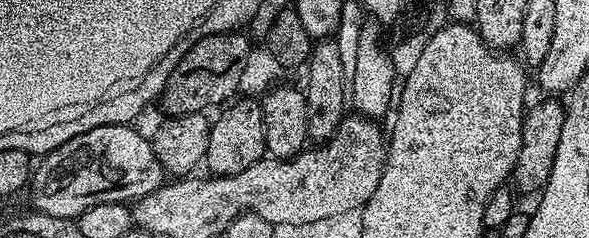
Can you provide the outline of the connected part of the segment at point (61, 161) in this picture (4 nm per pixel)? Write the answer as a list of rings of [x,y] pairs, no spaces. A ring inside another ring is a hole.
[[[132,125],[91,128],[91,132],[83,132],[83,136],[75,136],[75,140],[68,140],[62,147],[55,148],[42,157],[36,163],[27,187],[28,193],[33,193],[32,209],[39,214],[75,220],[83,212],[104,202],[129,204],[166,185],[167,175],[155,156],[152,141],[133,129],[137,128]]]

